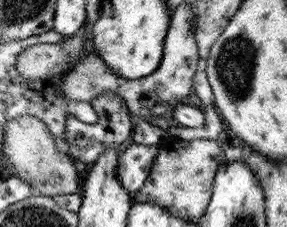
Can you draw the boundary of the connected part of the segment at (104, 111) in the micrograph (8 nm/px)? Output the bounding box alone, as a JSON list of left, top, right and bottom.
[64,92,135,164]

